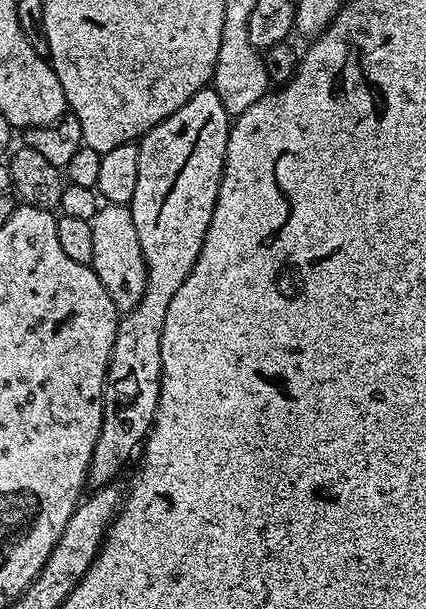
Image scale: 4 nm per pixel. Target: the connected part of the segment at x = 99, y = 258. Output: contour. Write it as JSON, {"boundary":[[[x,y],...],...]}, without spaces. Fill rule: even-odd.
{"boundary":[[[103,204],[90,222],[92,227],[92,259],[90,265],[95,275],[104,283],[104,291],[112,295],[112,303],[124,314],[144,295],[146,264],[140,251],[140,239],[136,239],[136,223],[125,205]]]}

